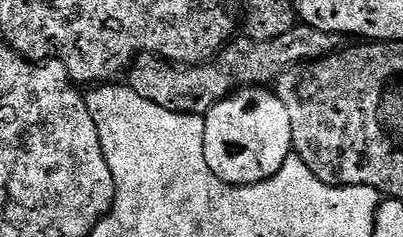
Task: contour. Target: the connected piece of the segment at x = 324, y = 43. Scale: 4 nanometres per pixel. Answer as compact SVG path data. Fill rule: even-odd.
M298 23L287 33L271 41L239 36L231 40L213 58L212 63L175 65L172 61L163 61L153 55L139 56L128 70L128 84L132 91L136 91L136 95L140 95L140 99L148 99L148 103L156 103L156 107L164 107L177 113L204 115L239 87L269 86L277 82L279 75L288 67L299 65L302 61L319 61L321 57L327 57L343 48L343 45L343 38L337 33L320 31L311 25Z

